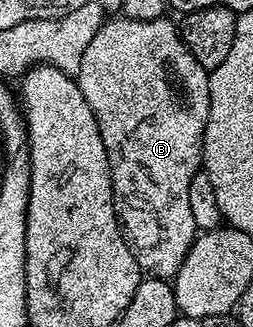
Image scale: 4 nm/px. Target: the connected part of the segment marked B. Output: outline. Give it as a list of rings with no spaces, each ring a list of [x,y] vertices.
[[[113,17],[101,26],[99,33],[95,33],[91,45],[87,45],[87,53],[83,53],[83,61],[79,65],[75,78],[87,105],[91,105],[91,113],[95,113],[95,121],[101,130],[103,145],[107,149],[107,161],[113,182],[113,208],[117,210],[117,221],[121,224],[121,234],[124,235],[126,243],[133,250],[135,261],[141,266],[141,270],[146,276],[172,280],[177,270],[183,265],[183,257],[187,257],[194,239],[199,234],[199,229],[195,225],[195,216],[191,213],[191,201],[187,201],[187,192],[191,189],[191,177],[195,177],[195,173],[202,170],[203,167],[201,150],[207,129],[207,113],[211,105],[209,72],[203,65],[199,65],[199,61],[195,61],[195,57],[191,57],[191,49],[187,49],[187,45],[181,39],[178,24],[172,23],[169,17],[149,21]]]

